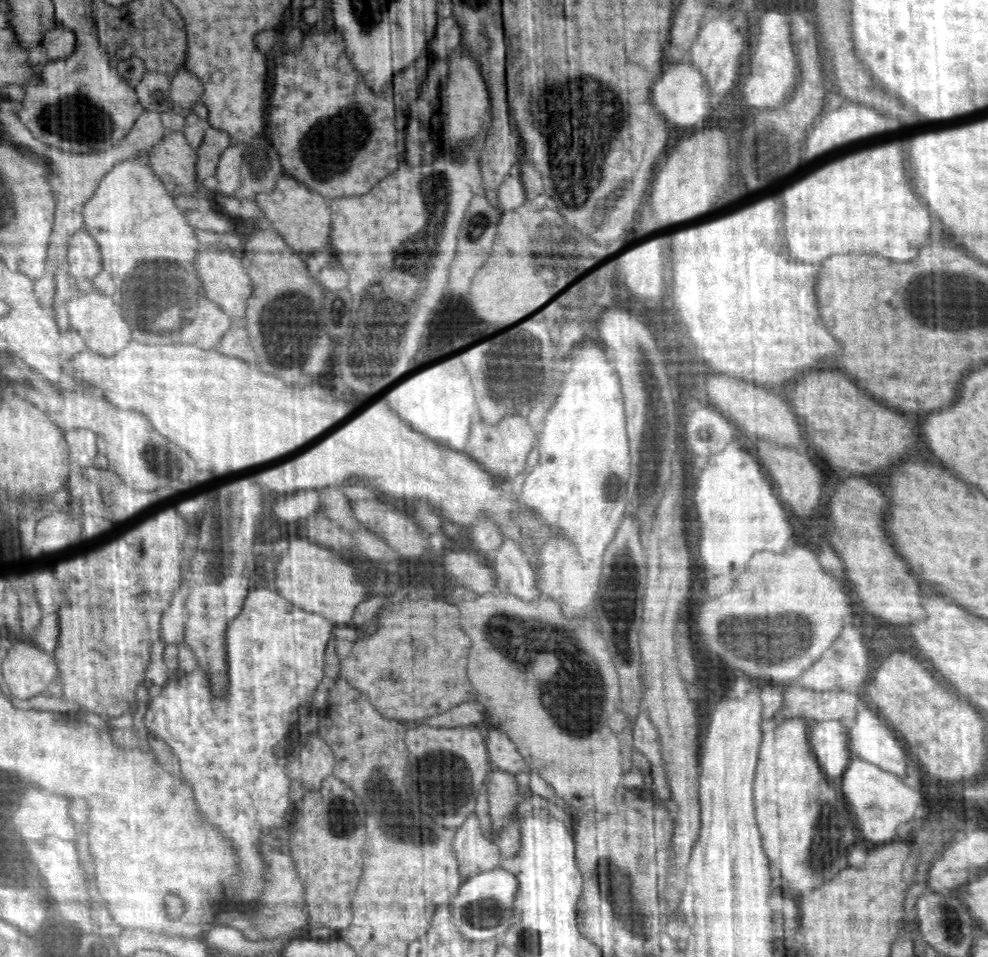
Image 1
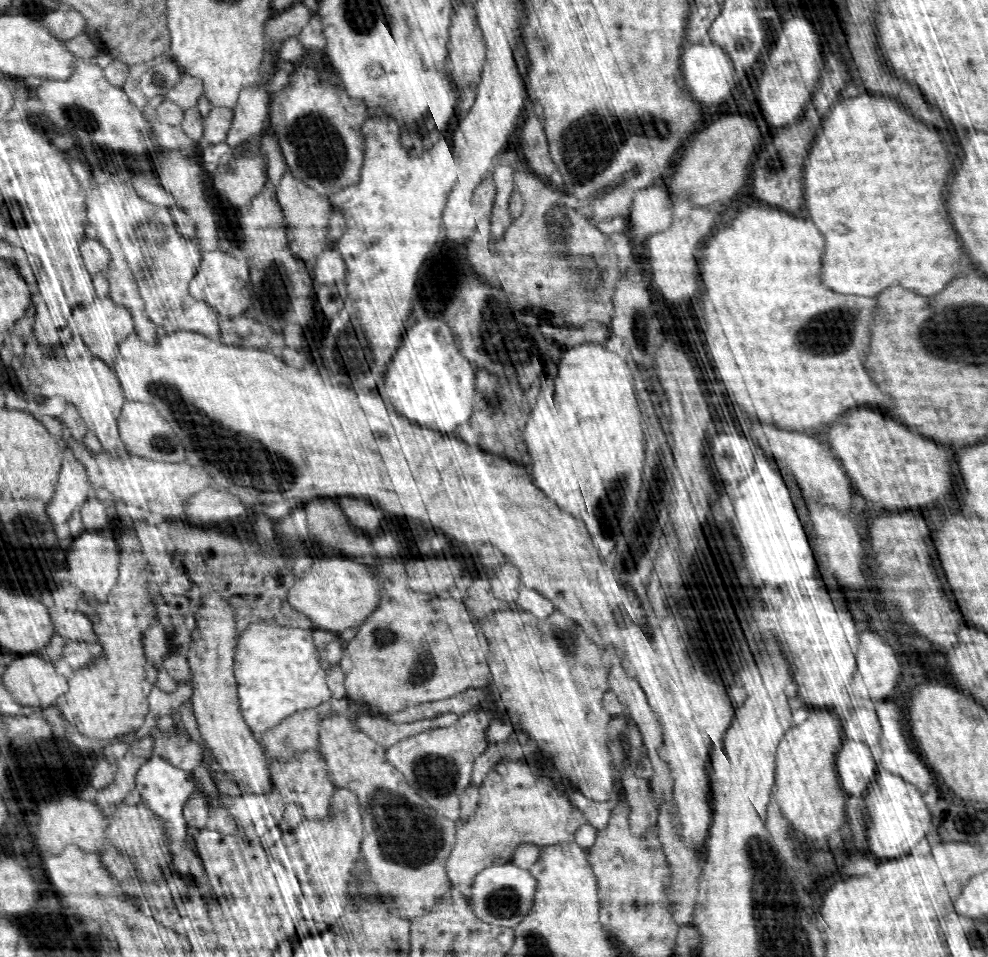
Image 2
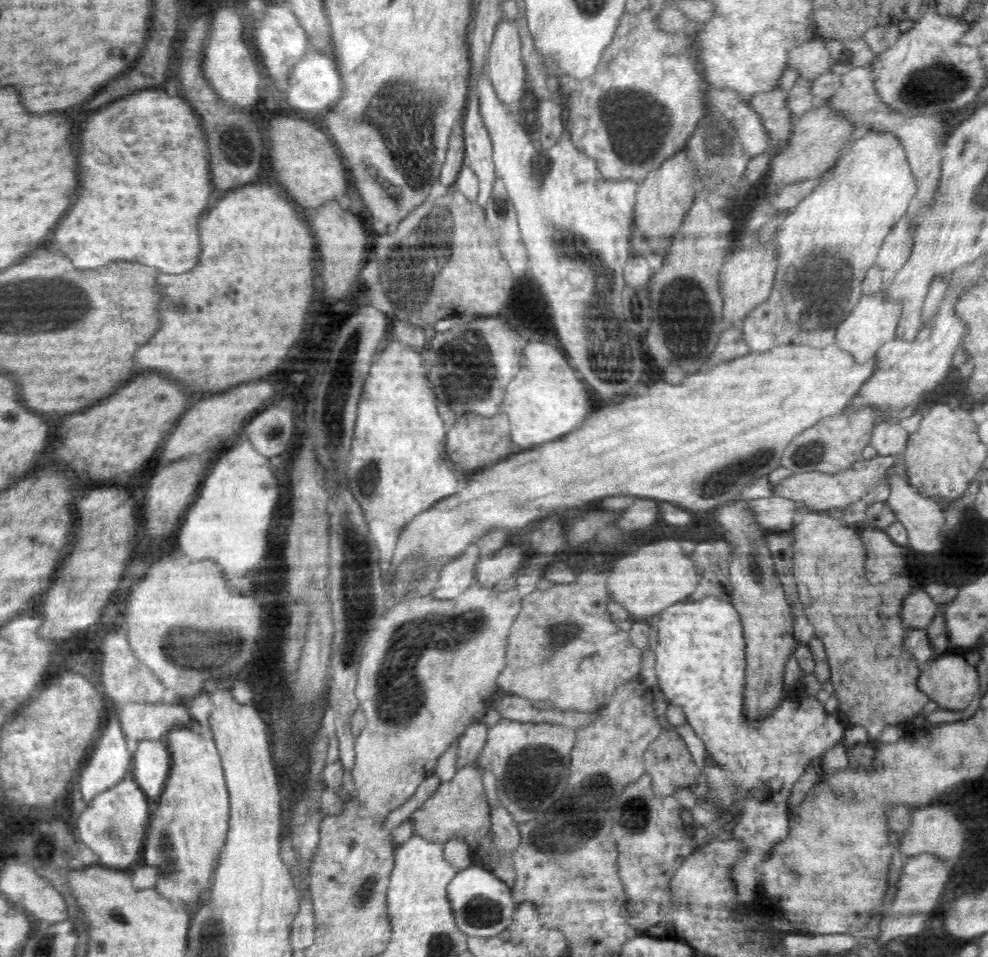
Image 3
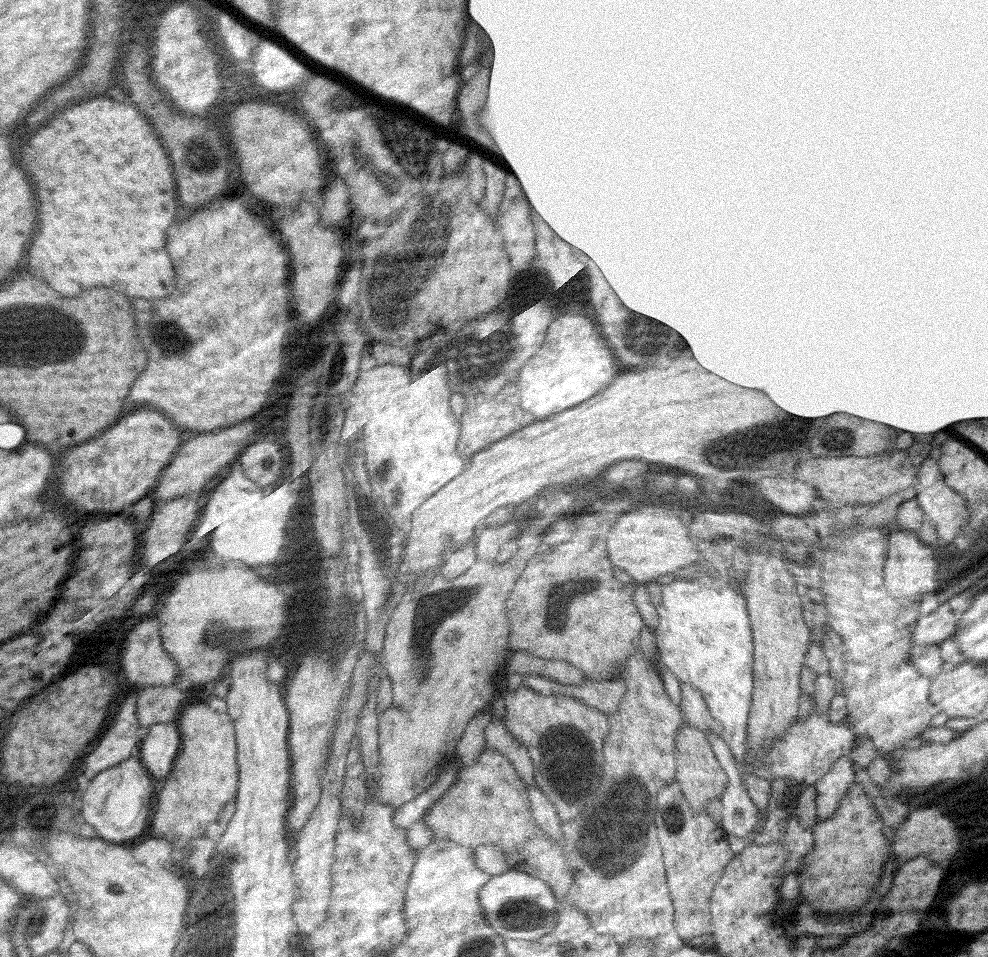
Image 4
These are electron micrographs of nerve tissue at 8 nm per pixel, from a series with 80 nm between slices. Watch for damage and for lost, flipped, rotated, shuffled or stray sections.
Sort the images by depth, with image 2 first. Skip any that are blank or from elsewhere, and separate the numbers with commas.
2, 4, 3, 1

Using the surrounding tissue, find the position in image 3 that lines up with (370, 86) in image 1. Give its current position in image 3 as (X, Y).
(589, 61)

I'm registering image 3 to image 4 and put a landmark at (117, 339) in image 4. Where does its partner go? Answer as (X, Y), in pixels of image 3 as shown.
(121, 311)

